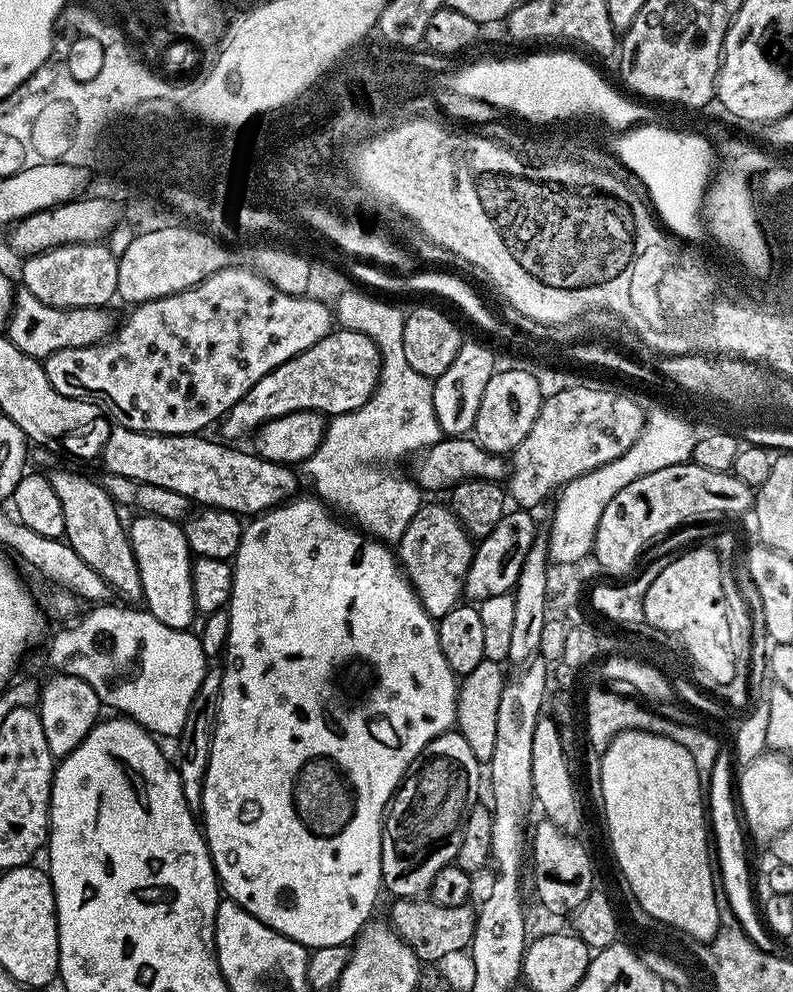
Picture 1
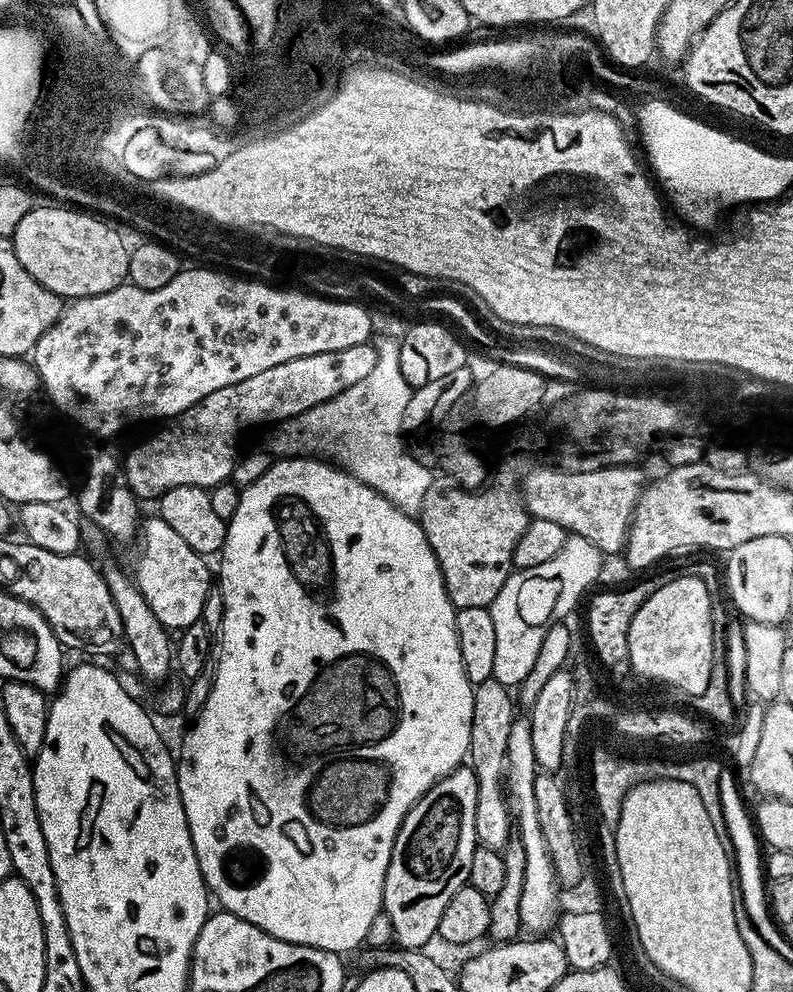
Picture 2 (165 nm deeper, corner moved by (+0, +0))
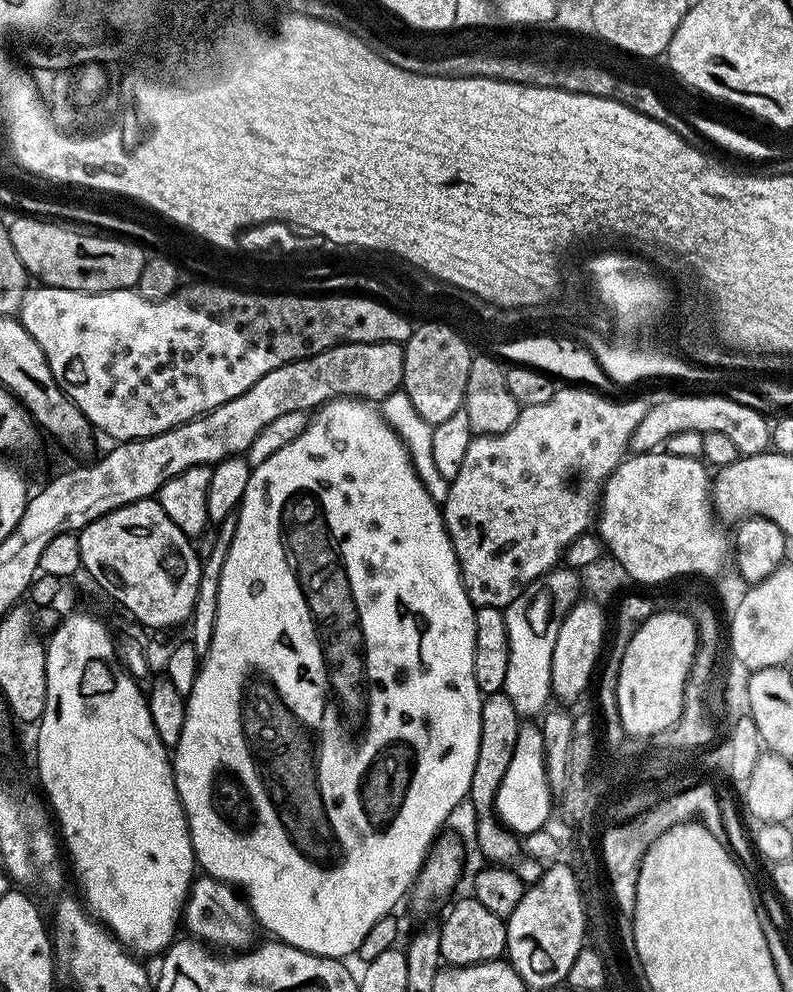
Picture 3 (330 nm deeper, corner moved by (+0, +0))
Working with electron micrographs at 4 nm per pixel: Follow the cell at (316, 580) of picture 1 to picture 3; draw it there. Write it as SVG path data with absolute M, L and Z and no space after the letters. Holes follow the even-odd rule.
M345 398L345 399L343 399L343 400L332 400L332 401L331 401L331 402L330 402L330 403L328 403L328 404L321 404L321 405L320 405L320 407L319 407L319 408L317 408L317 409L315 409L315 412L314 412L314 415L313 415L313 416L312 416L312 417L311 417L311 419L309 419L309 421L308 421L308 425L307 425L307 426L306 426L306 430L302 430L302 434L298 434L298 438L294 438L294 442L290 442L290 446L282 446L282 450L278 450L278 454L270 454L270 458L266 458L266 462L262 462L262 463L261 463L261 464L258 464L258 465L255 465L255 467L253 467L253 468L252 468L252 477L251 477L251 478L250 478L250 482L249 482L249 483L248 483L248 485L247 485L247 486L246 486L246 494L245 494L245 495L244 495L244 497L243 497L243 498L242 498L242 502L241 502L241 503L240 503L240 507L239 507L239 509L238 509L238 511L237 511L237 512L236 512L236 517L237 517L237 518L238 518L238 530L234 530L234 542L230 542L230 554L226 554L226 566L222 566L222 578L221 578L221 579L220 579L220 585L219 585L219 586L218 586L218 618L217 618L217 619L216 619L216 621L215 621L215 622L214 622L214 638L213 638L213 639L212 639L212 641L211 641L211 642L210 642L210 654L206 654L206 656L205 656L205 657L204 657L204 658L203 658L203 659L201 659L201 660L200 660L200 661L199 661L199 664L198 664L198 671L197 671L197 674L196 674L196 681L195 681L195 682L194 682L194 686L193 686L193 687L192 687L192 691L191 691L191 692L189 692L189 693L187 693L187 696L186 696L186 699L187 699L187 702L188 702L188 709L187 709L187 710L186 710L186 726L182 726L182 738L181 738L181 739L180 739L180 741L179 741L179 742L178 742L178 743L176 743L176 746L175 746L175 749L174 749L174 751L173 751L173 752L172 752L172 753L171 753L171 756L170 756L170 759L171 759L171 761L172 761L172 777L173 777L173 778L175 778L175 780L176 780L176 789L177 789L177 790L178 790L178 794L179 794L179 795L180 795L180 801L181 801L181 802L182 802L182 806L183 806L183 807L184 807L184 817L185 817L185 818L187 818L187 819L188 819L188 833L189 833L189 834L190 834L190 838L191 838L191 839L192 839L192 853L193 853L193 854L195 854L195 856L196 856L196 863L197 863L197 865L199 865L199 867L200 867L200 868L201 868L201 869L203 869L203 871L204 871L204 872L205 872L205 873L207 873L207 875L210 875L210 876L213 876L213 878L215 878L215 879L216 879L216 880L223 880L223 881L224 881L224 883L226 883L226 884L230 884L230 885L233 885L233 886L235 886L235 887L236 887L236 888L237 888L237 889L239 889L239 891L240 891L240 892L241 892L241 893L243 893L243 895L244 895L244 896L245 896L245 897L246 897L246 899L247 899L247 902L248 902L248 905L250 905L250 906L251 906L251 907L252 907L252 915L253 915L253 916L255 916L255 918L256 918L256 922L257 922L257 925L259 925L259 927L260 927L260 928L261 928L261 929L263 929L263 931L264 931L264 928L265 928L265 930L266 930L266 931L268 931L268 934L271 934L271 935L272 935L272 936L273 936L273 937L275 937L275 939L277 939L277 940L279 940L279 941L281 941L281 942L283 942L283 943L285 943L285 944L289 944L289 945L290 945L290 946L294 946L294 947L295 947L295 948L300 948L300 949L301 949L301 950L303 950L303 952L312 952L312 953L313 953L313 954L314 954L314 955L316 955L316 956L330 956L330 957L333 957L333 958L348 958L348 955L350 955L350 954L351 954L351 952L352 952L352 955L353 955L353 953L355 953L355 952L356 952L356 951L357 951L357 949L359 949L359 946L360 946L360 943L361 943L361 942L362 942L362 938L366 938L366 934L370 934L370 926L374 926L374 922L378 922L378 921L379 921L379 920L381 920L381 918L382 918L382 917L384 917L384 916L386 916L386 915L389 915L389 913L391 913L391 912L392 912L392 911L393 911L393 909L392 909L392 907L394 907L394 906L395 906L395 904L396 904L396 903L398 903L398 902L399 902L399 900L400 900L400 899L402 899L402 898L403 898L403 896L404 896L404 899L405 899L405 897L407 897L407 896L408 896L408 895L409 895L409 892L410 892L410 889L411 889L411 887L412 887L412 885L413 885L413 884L414 884L414 883L415 883L415 881L416 881L416 875L418 875L418 874L419 874L419 872L420 872L420 867L421 867L421 866L423 866L423 864L424 864L424 860L425 860L425 858L426 858L426 857L427 857L427 856L428 856L428 850L429 850L429 848L431 848L431 847L432 847L432 842L433 842L433 840L435 840L435 839L436 839L436 837L437 837L437 836L439 836L439 835L440 835L440 833L441 833L441 831L442 831L442 829L443 829L443 828L444 828L444 827L445 827L445 825L447 825L447 824L444 824L444 823L446 823L446 822L447 822L447 820L448 820L448 815L450 815L450 814L451 814L451 812L452 812L452 811L454 811L454 810L455 810L455 808L456 808L456 807L458 807L458 806L459 806L459 804L460 804L460 803L462 803L462 802L463 802L463 803L465 803L465 800L466 800L466 797L467 797L467 794L468 794L468 791L469 791L469 790L470 790L470 778L474 778L474 766L475 766L475 765L476 765L476 763L477 763L477 762L478 762L478 746L479 746L479 745L480 745L480 727L481 727L481 726L482 726L482 694L481 694L481 692L480 692L480 691L479 691L479 690L478 690L478 682L474 682L474 618L475 618L475 617L476 617L476 608L475 608L475 607L474 607L474 605L473 605L473 603L472 603L472 599L470 599L470 597L468 597L468 595L467 595L467 594L466 594L466 590L465 590L465 589L464 589L464 583L463 583L463 582L462 582L462 578L461 578L461 577L460 577L460 567L459 567L459 566L458 566L458 562L457 562L457 561L456 561L456 555L455 555L455 554L454 554L454 546L453 546L453 545L452 545L452 543L451 543L451 542L450 542L450 538L449 538L449 537L448 537L448 531L447 531L447 530L446 530L446 526L445 526L445 525L444 525L444 514L443 514L443 511L442 511L442 508L441 508L441 505L440 505L440 504L439 504L439 503L438 503L438 502L437 502L437 500L435 500L435 499L434 499L434 498L430 498L430 494L429 494L429 493L428 493L428 491L427 491L427 490L426 490L426 486L425 486L425 485L424 485L424 484L423 484L423 483L422 483L422 482L421 482L421 481L420 481L420 475L419 475L419 474L418 474L418 473L416 473L416 467L414 467L414 465L412 465L412 456L411 456L411 455L410 455L410 454L409 454L409 452L408 452L408 446L407 446L407 444L405 444L405 443L404 443L404 441L403 441L403 440L401 440L401 438L400 438L400 436L399 436L399 434L397 434L397 433L396 433L396 431L395 431L395 430L393 430L393 429L392 429L392 427L390 427L390 425L388 425L388 422L387 422L387 420L385 420L385 419L384 419L384 417L383 417L383 415L381 415L381 413L380 413L380 412L379 412L379 411L377 411L377 409L376 409L376 412L375 412L375 410L374 410L374 409L372 409L372 408L375 408L375 407L373 407L373 405L372 405L372 404L371 404L371 403L369 403L369 401L366 401L366 400L362 400L362 399L359 399L359 398Z

